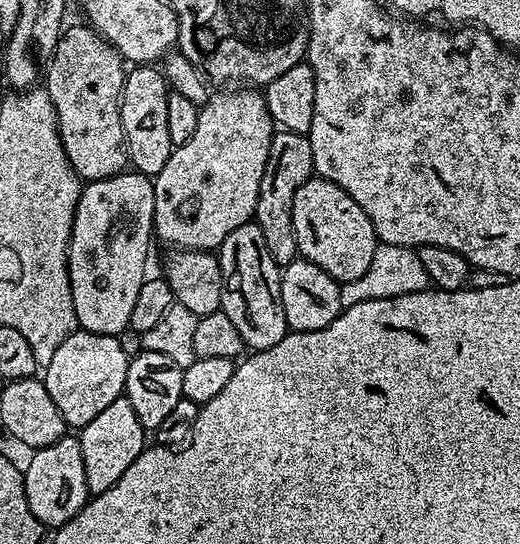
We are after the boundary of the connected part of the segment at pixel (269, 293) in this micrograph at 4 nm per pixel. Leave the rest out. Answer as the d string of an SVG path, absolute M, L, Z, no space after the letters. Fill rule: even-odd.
M258 223L236 226L236 230L232 230L228 238L224 238L216 255L218 265L222 268L221 312L232 318L247 349L276 346L276 342L288 335L284 306L280 298L282 274L279 264L272 258L272 254L268 254L268 246L264 246L264 234L260 234Z

